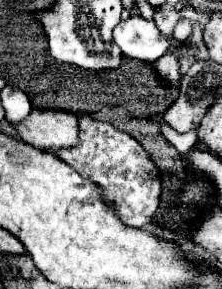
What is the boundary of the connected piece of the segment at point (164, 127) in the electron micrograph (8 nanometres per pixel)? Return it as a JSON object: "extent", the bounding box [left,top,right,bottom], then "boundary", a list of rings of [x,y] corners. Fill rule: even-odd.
{"extent":[156,113,197,154],"boundary":[[[163,113],[157,116],[156,121],[159,124],[162,135],[173,144],[180,154],[188,152],[194,146],[197,135],[193,131],[180,134],[172,129],[163,119]]]}

